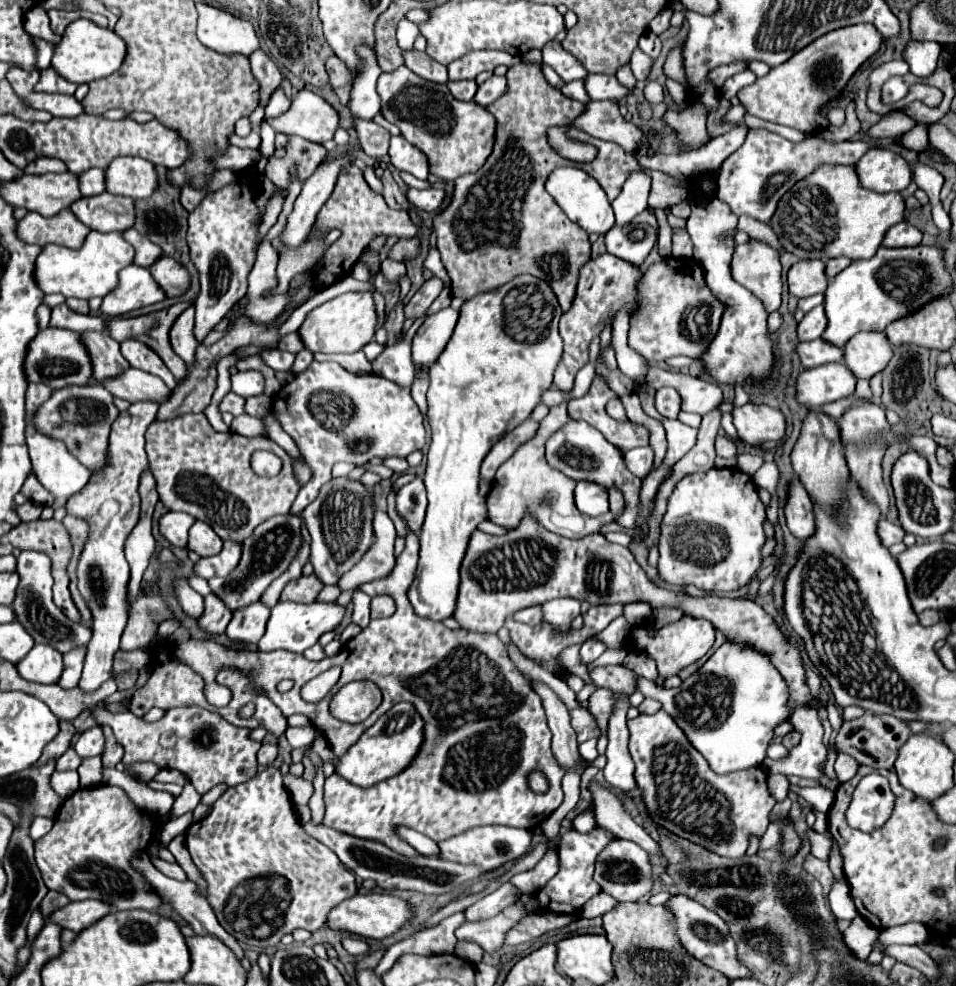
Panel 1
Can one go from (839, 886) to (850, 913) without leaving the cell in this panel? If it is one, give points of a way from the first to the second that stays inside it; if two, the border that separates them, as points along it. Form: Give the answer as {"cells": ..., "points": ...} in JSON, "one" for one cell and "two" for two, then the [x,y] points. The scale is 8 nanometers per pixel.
{"cells":"one","points":[[839,900]]}

